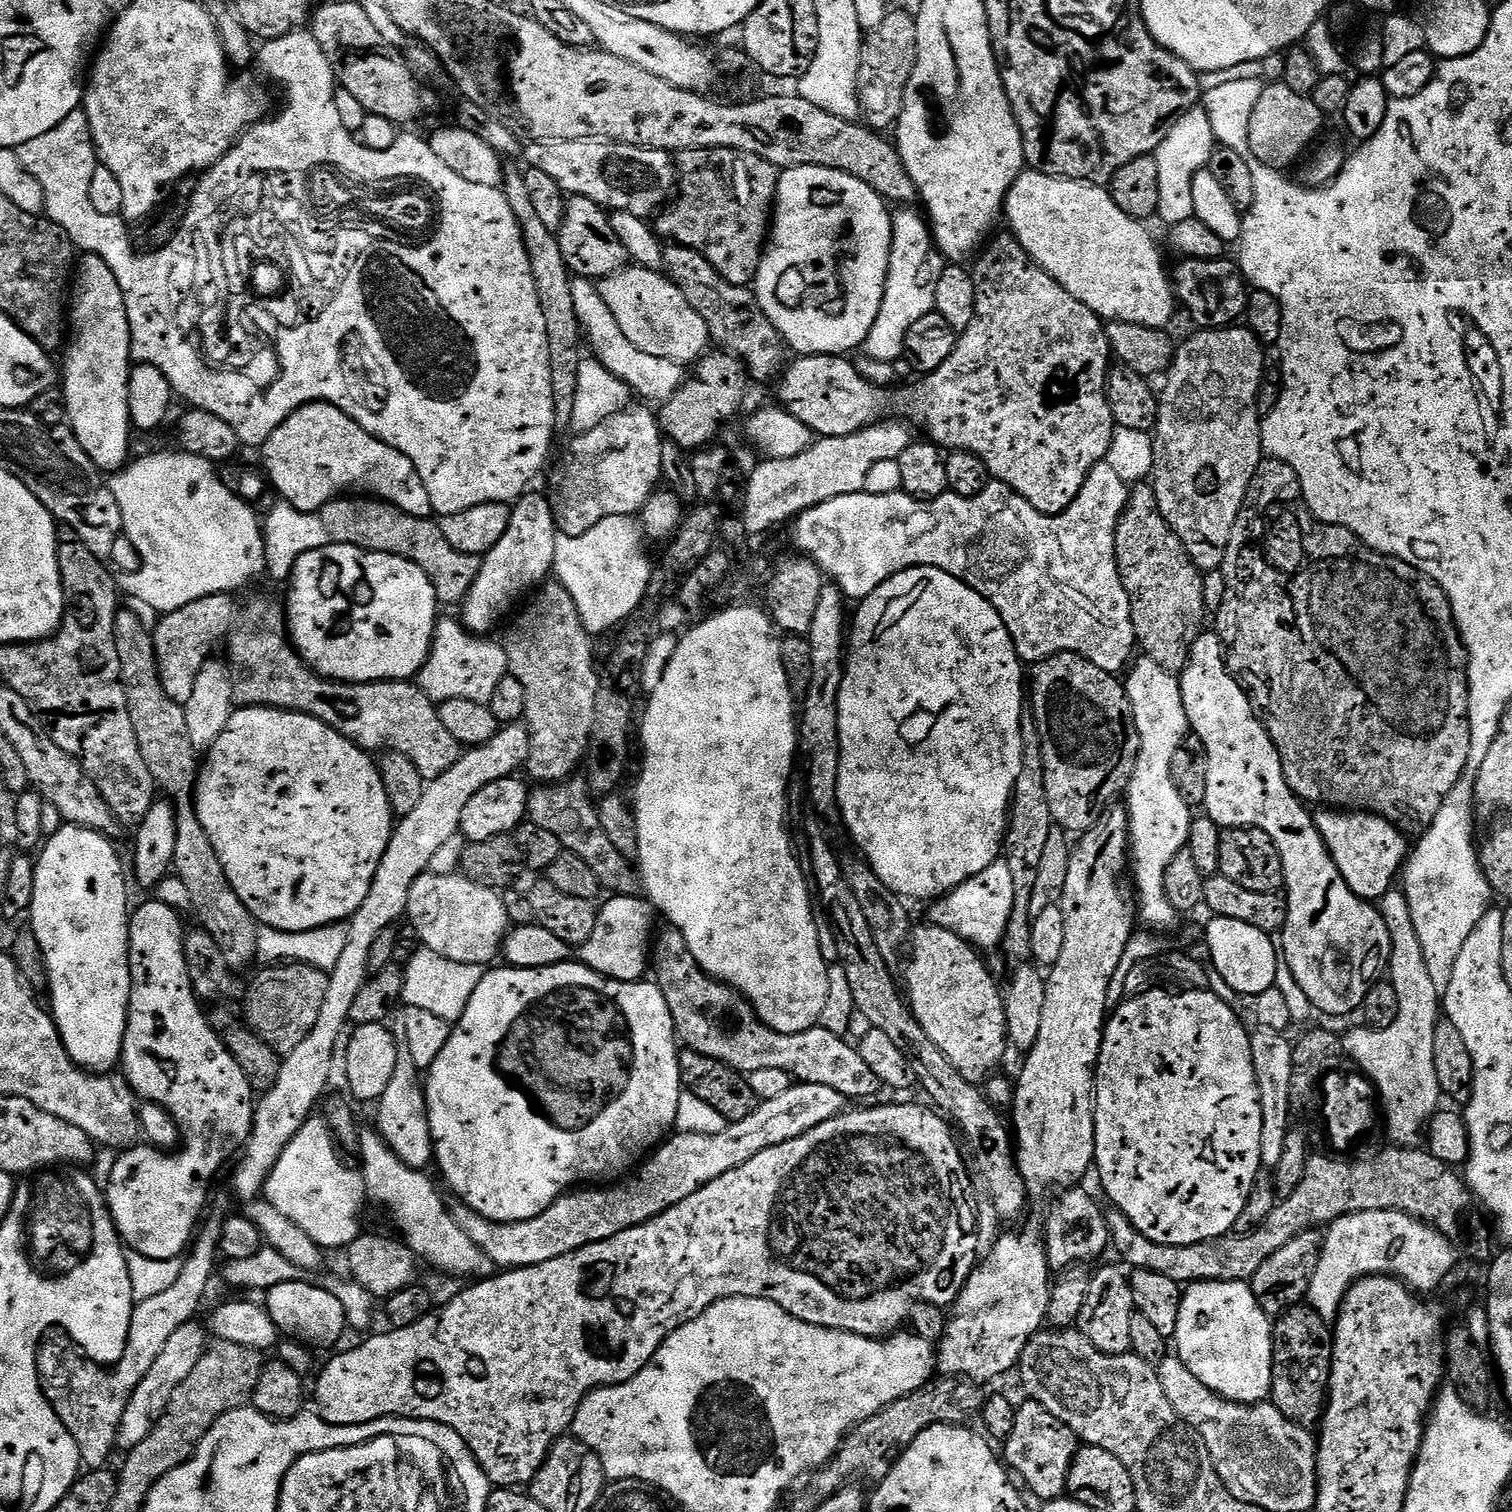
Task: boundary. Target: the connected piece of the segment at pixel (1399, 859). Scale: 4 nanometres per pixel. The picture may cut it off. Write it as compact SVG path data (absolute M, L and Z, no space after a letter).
M1320 810L1314 816L1316 829L1328 847L1328 853L1332 861L1338 866L1342 878L1350 886L1355 896L1369 902L1379 901L1380 897L1393 887L1392 879L1401 875L1402 869L1410 855L1410 844L1407 844L1405 833L1391 824L1386 818L1375 816L1372 812L1361 812L1359 810Z

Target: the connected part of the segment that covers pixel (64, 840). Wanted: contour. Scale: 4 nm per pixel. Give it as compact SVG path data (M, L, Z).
M65 823L56 833L47 837L46 843L39 849L39 858L35 861L33 900L30 909L32 924L30 930L36 936L38 946L42 946L42 954L46 958L48 967L47 995L52 995L52 1008L50 1015L56 1023L56 1029L60 1031L62 1042L66 1046L68 1056L79 1068L85 1072L108 1074L112 1068L121 1063L124 1054L124 1035L128 1025L128 1003L132 993L132 979L130 978L130 962L128 961L128 922L130 919L130 904L128 908L128 884L124 881L124 868L120 865L120 856L116 848L111 844L109 837L102 832L95 832L89 828L80 828L76 824Z

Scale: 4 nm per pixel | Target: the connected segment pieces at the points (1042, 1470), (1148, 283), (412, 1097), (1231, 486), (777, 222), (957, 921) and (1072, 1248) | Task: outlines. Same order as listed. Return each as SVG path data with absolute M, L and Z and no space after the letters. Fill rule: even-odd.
M1031 1398L1025 1401L1024 1405L1021 1403L1016 1409L1014 1430L1010 1430L1008 1439L1003 1441L1003 1459L1013 1473L1016 1471L1024 1479L1023 1487L1028 1487L1040 1502L1061 1499L1068 1487L1068 1474L1072 1459L1078 1451L1078 1438L1072 1433L1070 1426L1054 1418L1054 1414L1046 1410L1046 1406Z
M1025 170L1014 182L1014 186L1008 192L1008 197L1004 200L1003 215L1006 217L1006 224L1010 227L1011 235L1016 237L1016 241L1023 246L1026 254L1036 263L1046 274L1050 274L1057 282L1066 289L1078 302L1082 302L1095 312L1101 320L1105 322L1115 322L1117 324L1137 324L1138 326L1150 326L1151 328L1167 329L1168 323L1172 320L1172 315L1178 312L1178 301L1174 291L1173 281L1170 279L1170 272L1164 269L1164 260L1160 257L1160 252L1156 249L1156 244L1152 241L1150 233L1144 229L1145 225L1139 220L1135 220L1130 214L1126 214L1114 202L1111 191L1107 187L1099 184L1091 184L1088 180L1071 180L1065 176L1051 176L1045 172L1035 170Z
M405 1038L397 1039L398 1062L394 1066L394 1078L390 1078L390 1086L380 1095L374 1127L380 1133L386 1146L406 1166L427 1169L433 1163L432 1131L428 1121L428 1097L425 1085L422 1083L421 1069L416 1067L410 1056L410 1042Z
M1247 326L1205 328L1193 333L1184 345L1181 343L1177 347L1172 365L1167 370L1168 377L1163 381L1164 389L1161 387L1158 392L1160 405L1152 436L1153 468L1150 483L1158 498L1158 510L1162 518L1166 518L1170 530L1174 530L1182 542L1194 566L1205 574L1223 569L1226 546L1230 542L1234 522L1240 507L1244 505L1246 490L1254 478L1256 468L1265 455L1260 437L1262 413L1258 410L1256 399L1260 380L1266 371L1266 348Z
M798 166L797 168L783 169L776 187L776 202L770 221L770 239L767 241L763 256L760 257L760 265L754 281L754 291L760 303L760 308L766 314L766 318L770 318L770 322L778 330L780 337L784 339L785 345L789 349L793 348L793 353L802 356L848 354L851 348L859 349L863 345L874 326L874 318L878 318L878 310L882 306L884 287L888 277L891 249L892 212L884 197L879 196L870 186L866 186L866 182L862 182L842 170L823 168L822 166Z
M1004 858L995 860L982 874L974 874L962 886L958 886L947 896L941 896L927 905L927 923L950 930L977 949L999 949L1006 934L1007 923L1014 908L1014 881Z
M1073 1186L1061 1191L1060 1196L1052 1204L1048 1212L1048 1225L1043 1225L1042 1235L1044 1238L1044 1249L1048 1255L1048 1267L1052 1270L1063 1270L1077 1266L1091 1265L1091 1260L1096 1260L1104 1251L1109 1251L1110 1237L1108 1235L1108 1217L1105 1209L1096 1205L1096 1200L1088 1192L1083 1192L1083 1187Z

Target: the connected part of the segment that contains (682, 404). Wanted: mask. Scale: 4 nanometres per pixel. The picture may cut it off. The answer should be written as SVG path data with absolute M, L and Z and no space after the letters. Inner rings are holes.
M714 350L702 356L693 369L694 376L689 377L671 398L665 401L657 411L661 433L676 443L685 452L703 449L711 440L720 426L726 423L740 408L750 385L748 369L736 356L722 350Z

